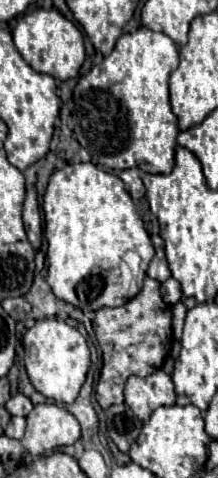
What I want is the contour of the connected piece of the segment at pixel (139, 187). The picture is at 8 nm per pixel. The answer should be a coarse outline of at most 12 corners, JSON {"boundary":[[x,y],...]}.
{"boundary":[[137,167],[121,171],[133,201],[145,195],[141,171]]}

